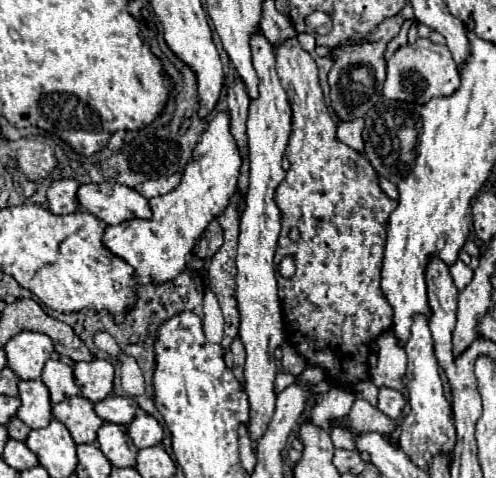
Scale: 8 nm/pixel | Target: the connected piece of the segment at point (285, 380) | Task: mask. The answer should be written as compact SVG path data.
M278 372L276 380L274 380L276 394L280 394L280 392L282 392L284 388L288 388L290 384L294 384L294 382L296 382L296 378L298 378L298 376L294 376L294 374L290 374L290 372Z

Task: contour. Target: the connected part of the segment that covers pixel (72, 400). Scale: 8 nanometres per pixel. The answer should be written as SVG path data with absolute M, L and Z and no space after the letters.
M70 396L68 400L54 404L52 414L62 422L76 444L96 442L96 432L102 426L102 418L94 412L94 404L82 396Z

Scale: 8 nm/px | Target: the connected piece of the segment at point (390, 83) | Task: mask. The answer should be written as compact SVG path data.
M418 38L412 46L402 46L388 60L388 78L384 80L382 96L388 100L428 104L428 100L438 96L452 96L460 86L458 66L454 64L446 46L432 44L426 38Z

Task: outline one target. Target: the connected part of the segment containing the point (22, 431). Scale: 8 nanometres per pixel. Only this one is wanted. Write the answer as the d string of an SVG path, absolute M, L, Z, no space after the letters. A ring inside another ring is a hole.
M12 418L12 420L6 424L6 430L8 430L8 436L10 436L10 438L20 440L20 442L24 442L26 436L28 436L28 432L30 432L30 428L28 428L20 418Z

